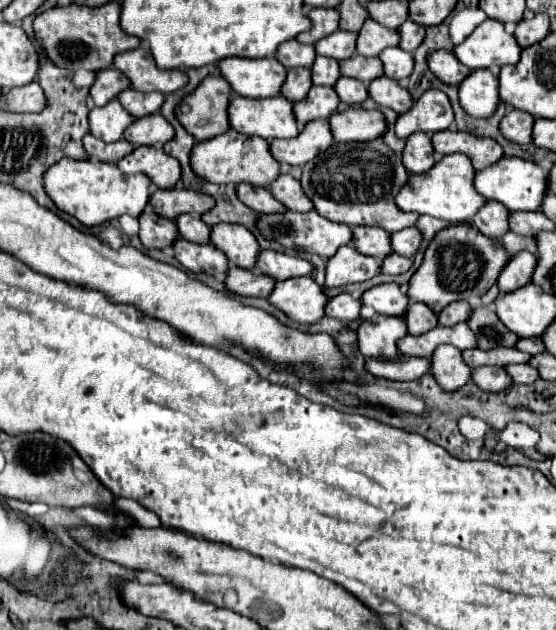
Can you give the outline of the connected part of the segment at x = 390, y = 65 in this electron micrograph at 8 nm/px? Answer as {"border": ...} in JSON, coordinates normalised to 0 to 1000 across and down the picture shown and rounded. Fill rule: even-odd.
{"border":[[[718,75],[692,78],[692,84],[685,84],[682,94],[689,100],[689,119],[700,125],[725,129],[743,113],[743,84],[732,84]]]}

